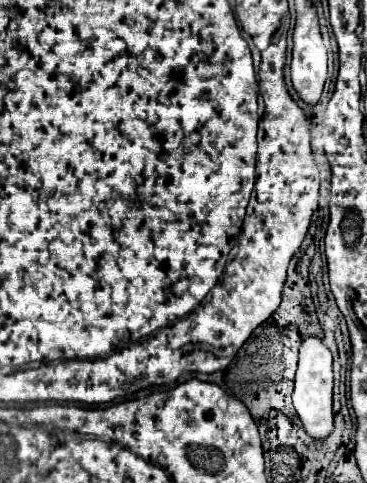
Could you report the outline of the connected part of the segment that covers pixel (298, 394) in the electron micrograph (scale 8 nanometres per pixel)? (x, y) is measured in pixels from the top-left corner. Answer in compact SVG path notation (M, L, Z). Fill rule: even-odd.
M312 335L312 337L302 339L292 399L294 399L294 409L296 409L304 429L316 439L324 439L334 427L332 385L334 383L332 383L332 353L330 353L330 349L324 345L324 341L320 337Z

